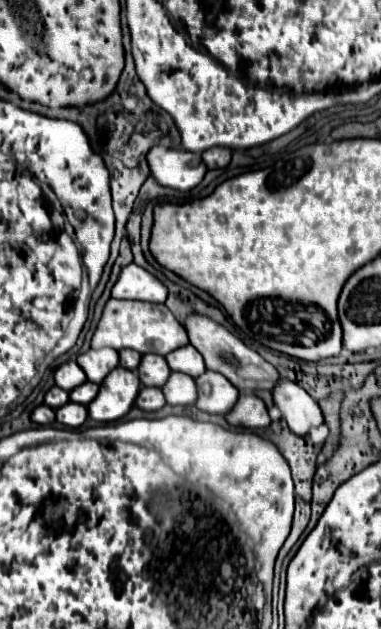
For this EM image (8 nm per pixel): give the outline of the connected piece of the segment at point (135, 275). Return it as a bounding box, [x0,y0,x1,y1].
[114,263,166,303]

